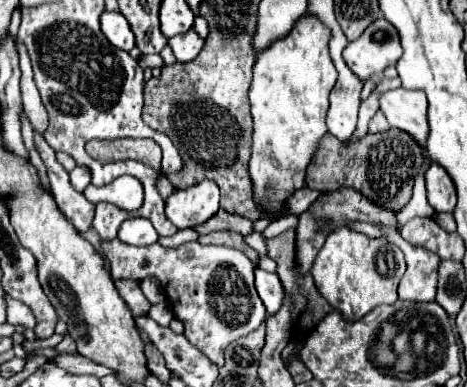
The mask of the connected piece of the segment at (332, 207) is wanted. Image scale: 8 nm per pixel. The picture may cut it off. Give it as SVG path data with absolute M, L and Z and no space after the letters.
M339 188L335 192L329 192L325 196L319 196L319 200L299 216L299 226L297 226L297 274L307 274L319 248L325 242L325 236L337 228L337 226L345 226L349 220L361 220L361 222L371 222L371 224L387 224L391 228L395 228L395 214L381 210L377 206L373 206L365 196L361 196L357 190L353 188Z

